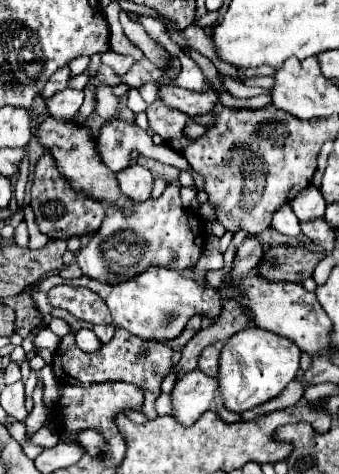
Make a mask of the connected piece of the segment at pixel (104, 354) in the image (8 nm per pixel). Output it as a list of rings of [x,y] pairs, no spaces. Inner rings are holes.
[[[115,328],[115,336],[111,342],[103,344],[99,350],[87,354],[75,344],[75,336],[61,338],[61,344],[53,356],[53,374],[59,384],[99,384],[99,382],[133,382],[145,390],[145,401],[149,405],[141,409],[148,420],[158,417],[153,408],[155,398],[161,394],[161,382],[169,374],[173,362],[171,362],[171,348],[163,342],[145,342],[125,328]]]

